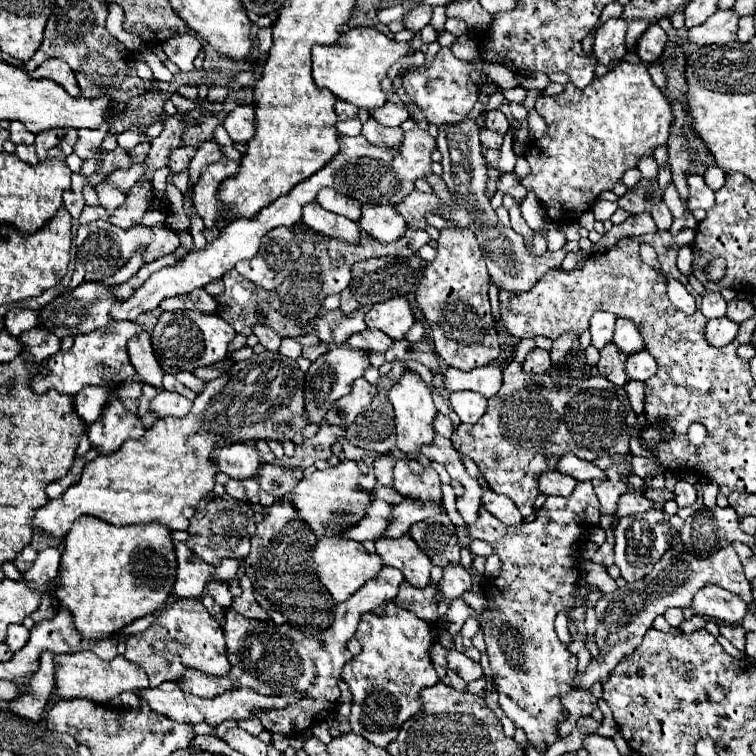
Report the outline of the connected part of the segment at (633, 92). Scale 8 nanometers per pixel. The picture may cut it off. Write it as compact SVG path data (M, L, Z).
M620 61L612 71L600 79L594 79L584 89L566 87L560 95L538 97L536 111L546 119L548 133L542 139L530 141L526 161L532 171L522 179L522 185L536 193L536 197L544 203L548 217L556 223L576 221L592 207L590 203L596 201L600 191L608 189L608 183L614 185L620 181L626 169L636 167L644 155L654 155L656 147L666 147L668 129L674 121L670 103L654 85L646 65L628 61Z

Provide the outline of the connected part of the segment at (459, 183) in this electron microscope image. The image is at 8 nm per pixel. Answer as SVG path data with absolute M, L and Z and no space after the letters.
M468 115L462 123L454 123L454 125L444 123L440 127L436 143L442 153L442 167L444 167L442 179L454 199L454 209L440 207L438 215L454 221L458 227L466 227L476 233L478 243L484 251L488 273L498 289L508 289L512 293L528 291L546 271L560 267L566 251L560 249L556 253L544 253L542 257L534 257L528 253L522 235L500 235L500 223L498 223L496 211L490 207L490 199L486 197L488 169L486 169L484 157L480 153L478 135L480 135L480 129L478 129L476 121L470 119Z

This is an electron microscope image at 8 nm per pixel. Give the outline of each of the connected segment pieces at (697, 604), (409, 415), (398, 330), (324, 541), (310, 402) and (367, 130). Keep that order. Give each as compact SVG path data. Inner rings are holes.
M706 585L694 595L692 609L702 617L718 619L720 623L740 625L748 611L748 603L722 587Z
M406 371L402 375L402 379L398 383L394 383L394 387L388 391L388 399L396 411L396 431L398 431L398 441L396 447L400 451L404 451L404 455L410 455L412 459L418 459L420 449L424 445L430 445L434 441L434 427L432 421L438 415L438 409L432 403L432 395L430 389L426 387L426 383L420 379L418 373L414 371Z
M396 297L378 305L372 305L372 309L366 315L366 325L384 331L390 339L400 341L406 337L408 329L416 323L416 317L412 313L412 307L408 299Z
M320 537L312 553L312 559L316 563L316 573L320 581L326 585L326 589L336 599L336 603L342 603L350 595L354 595L354 591L358 591L358 587L362 587L366 579L374 579L374 575L378 575L378 571L384 565L378 553L368 553L362 547L362 543L344 537Z
M332 347L328 353L318 357L310 365L310 369L306 373L306 385L304 385L308 421L310 423L322 423L326 411L330 409L330 403L340 399L342 395L348 395L352 391L352 381L356 377L362 377L368 367L370 367L368 353L352 349L352 347Z
M368 119L368 121L364 123L364 127L362 127L362 135L364 135L370 143L374 143L374 145L398 149L404 131L402 131L400 127L398 127L398 129L388 129L388 127L384 127L382 123L378 123L376 119Z

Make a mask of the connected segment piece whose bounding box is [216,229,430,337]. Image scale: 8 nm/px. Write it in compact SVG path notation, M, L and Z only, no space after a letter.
M406 229L406 233L394 243L378 243L368 235L358 243L340 243L338 239L326 239L322 243L308 243L296 235L298 245L302 247L302 257L294 265L294 271L278 285L274 291L254 287L248 279L238 275L236 269L228 271L222 281L226 285L224 293L216 297L220 309L218 315L224 317L238 333L250 335L254 325L272 327L280 337L302 335L302 325L308 323L314 313L320 309L324 297L336 295L350 285L352 265L368 257L386 257L386 255L414 255L422 245L430 241L430 235L424 229Z

